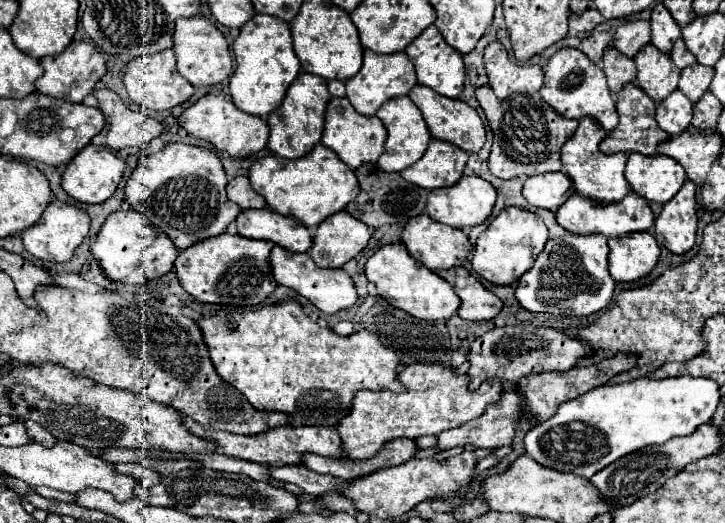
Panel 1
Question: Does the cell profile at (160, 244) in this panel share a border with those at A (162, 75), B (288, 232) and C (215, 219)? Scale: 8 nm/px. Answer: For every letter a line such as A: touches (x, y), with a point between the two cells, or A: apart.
A: apart
B: apart
C: touches (157, 227)

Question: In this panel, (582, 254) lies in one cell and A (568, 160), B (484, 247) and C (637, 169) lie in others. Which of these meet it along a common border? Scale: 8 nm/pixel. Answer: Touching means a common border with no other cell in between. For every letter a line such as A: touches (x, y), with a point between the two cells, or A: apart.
A: apart
B: touches (533, 263)
C: apart

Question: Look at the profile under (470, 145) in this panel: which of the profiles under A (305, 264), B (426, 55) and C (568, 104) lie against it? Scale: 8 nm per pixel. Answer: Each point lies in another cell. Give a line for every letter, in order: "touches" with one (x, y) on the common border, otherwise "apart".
A: apart
B: touches (437, 92)
C: apart

